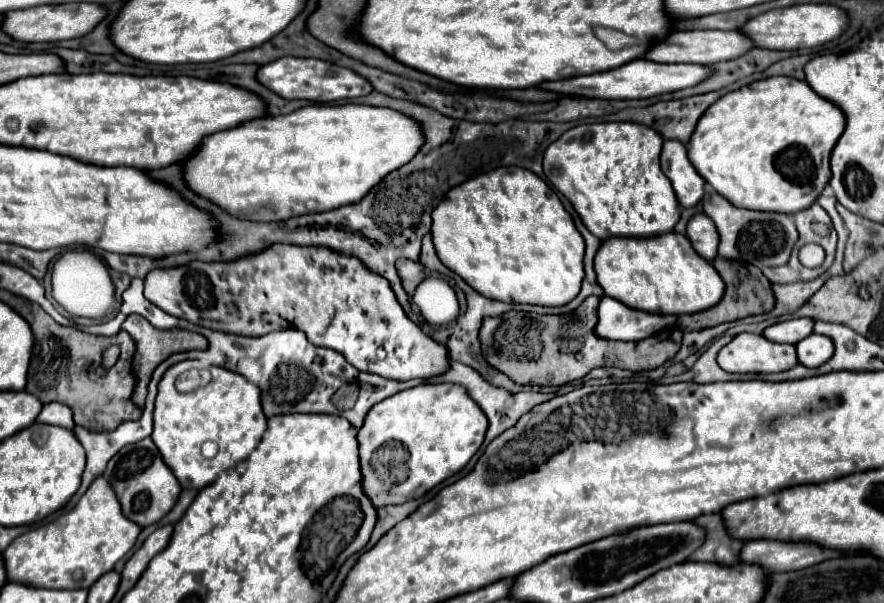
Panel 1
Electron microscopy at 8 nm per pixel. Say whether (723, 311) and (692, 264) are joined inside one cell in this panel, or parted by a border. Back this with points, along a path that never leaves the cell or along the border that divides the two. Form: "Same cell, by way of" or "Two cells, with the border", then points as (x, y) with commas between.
Two cells, with the border (677, 317), (709, 310), (712, 306), (716, 306), (724, 297), (725, 284), (722, 278), (720, 278), (718, 271), (714, 268), (713, 263)

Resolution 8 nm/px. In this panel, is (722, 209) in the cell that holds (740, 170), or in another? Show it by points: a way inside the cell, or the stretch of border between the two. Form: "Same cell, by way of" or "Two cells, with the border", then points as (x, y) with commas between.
Two cells, with the border (710, 190), (716, 191), (720, 196), (727, 198), (728, 202), (740, 208), (793, 215)

